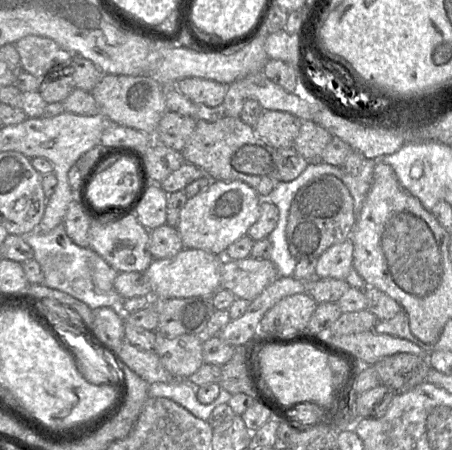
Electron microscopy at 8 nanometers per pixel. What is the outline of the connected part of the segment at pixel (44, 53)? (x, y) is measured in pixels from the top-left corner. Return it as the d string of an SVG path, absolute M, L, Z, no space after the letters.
M28 35L15 43L24 71L39 79L48 79L54 66L66 66L73 54L54 40L37 35Z

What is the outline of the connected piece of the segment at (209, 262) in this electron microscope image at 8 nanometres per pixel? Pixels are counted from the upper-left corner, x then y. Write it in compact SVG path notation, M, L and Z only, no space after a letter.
M183 248L171 258L153 259L145 271L152 287L150 297L177 299L214 295L220 288L220 266L223 258L204 250Z

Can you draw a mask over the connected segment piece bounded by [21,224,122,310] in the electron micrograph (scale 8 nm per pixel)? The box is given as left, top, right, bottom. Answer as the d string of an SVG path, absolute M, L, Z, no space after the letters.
M59 224L48 233L33 231L21 236L34 251L34 259L44 274L45 286L71 295L92 310L100 307L119 309L122 297L114 288L119 272L90 247L83 248L75 244L67 235L64 224Z

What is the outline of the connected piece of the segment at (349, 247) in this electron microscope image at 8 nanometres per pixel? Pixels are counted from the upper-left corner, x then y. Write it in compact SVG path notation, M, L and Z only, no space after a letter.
M350 239L325 250L318 258L314 278L346 280L353 263L353 244Z

